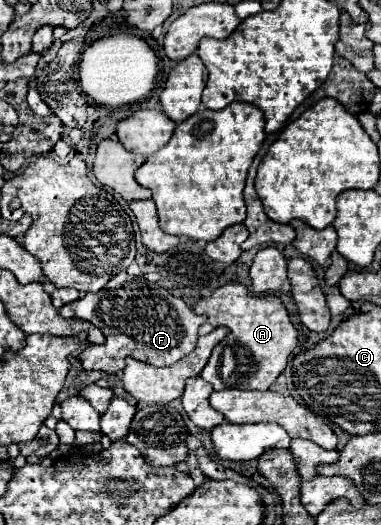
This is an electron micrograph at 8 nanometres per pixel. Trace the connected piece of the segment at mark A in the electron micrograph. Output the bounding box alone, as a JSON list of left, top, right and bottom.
[194,282,298,390]

